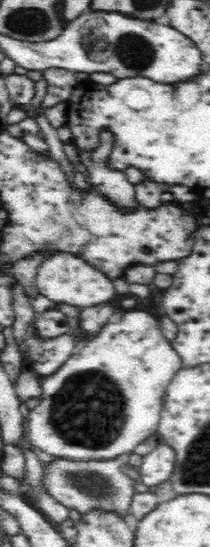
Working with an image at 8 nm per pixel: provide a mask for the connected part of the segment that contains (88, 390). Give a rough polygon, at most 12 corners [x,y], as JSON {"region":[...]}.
{"region":[[159,317],[104,325],[41,381],[31,445],[114,462],[184,369]]}

